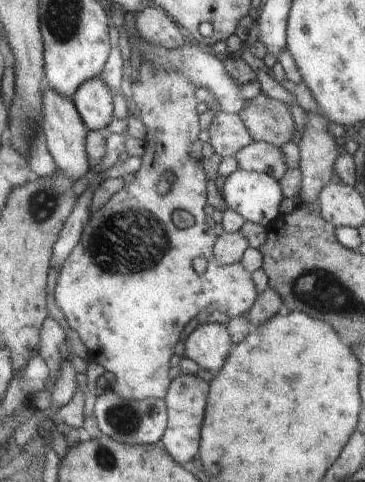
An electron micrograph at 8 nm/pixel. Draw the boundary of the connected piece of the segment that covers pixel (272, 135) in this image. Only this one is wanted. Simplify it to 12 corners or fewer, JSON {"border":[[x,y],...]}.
{"border":[[264,93],[238,116],[252,141],[276,148],[296,131],[289,106]]}

